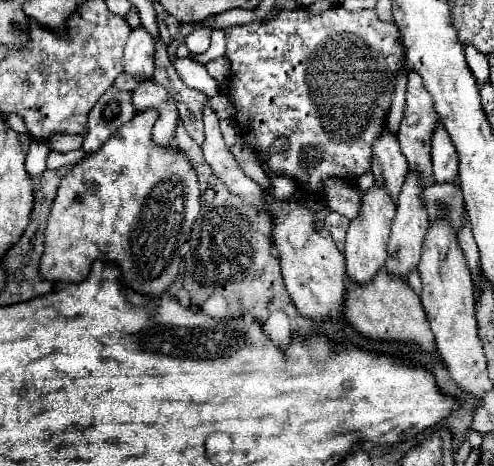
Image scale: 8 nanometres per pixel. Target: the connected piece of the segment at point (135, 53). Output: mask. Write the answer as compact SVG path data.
M135 28L125 44L123 66L129 76L143 76L145 80L153 78L155 72L155 46L145 28Z

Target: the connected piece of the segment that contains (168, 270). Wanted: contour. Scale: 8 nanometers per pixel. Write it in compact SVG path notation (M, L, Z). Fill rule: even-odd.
M157 110L137 112L133 120L123 124L95 154L85 156L71 168L59 184L51 214L45 228L45 250L39 260L39 278L49 282L82 282L95 260L115 262L121 270L123 284L145 296L161 296L167 292L179 272L183 258L181 248L189 240L191 226L199 214L199 182L195 170L183 152L161 148L151 140L151 128Z

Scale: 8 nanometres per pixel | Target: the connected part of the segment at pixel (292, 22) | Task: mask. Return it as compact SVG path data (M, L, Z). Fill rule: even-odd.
M333 6L323 14L311 14L303 8L281 10L265 22L231 26L227 34L225 56L231 62L229 100L235 106L235 120L241 126L243 140L259 154L267 156L265 166L273 176L295 180L303 192L321 196L329 178L347 182L357 180L371 170L373 142L383 132L391 108L391 92L397 82L405 48L395 22L379 20L375 10L349 12ZM277 136L289 138L289 148L281 154L267 154Z

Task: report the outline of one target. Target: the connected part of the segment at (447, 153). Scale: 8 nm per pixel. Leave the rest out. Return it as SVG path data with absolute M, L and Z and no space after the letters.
M441 124L437 126L431 140L431 160L433 160L433 178L437 184L453 182L457 178L459 154Z

